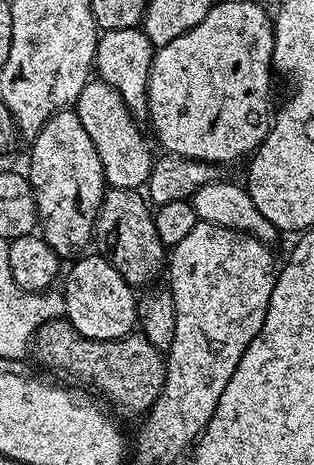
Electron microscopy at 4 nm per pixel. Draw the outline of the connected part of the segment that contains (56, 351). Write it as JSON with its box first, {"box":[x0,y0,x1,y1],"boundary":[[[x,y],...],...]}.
{"box":[34,317,166,416],"boundary":[[[67,317],[55,318],[36,330],[34,354],[48,370],[61,370],[88,386],[116,405],[120,414],[143,416],[158,400],[166,380],[166,358],[146,336],[139,332],[114,340],[94,340],[82,336],[70,325]]]}

